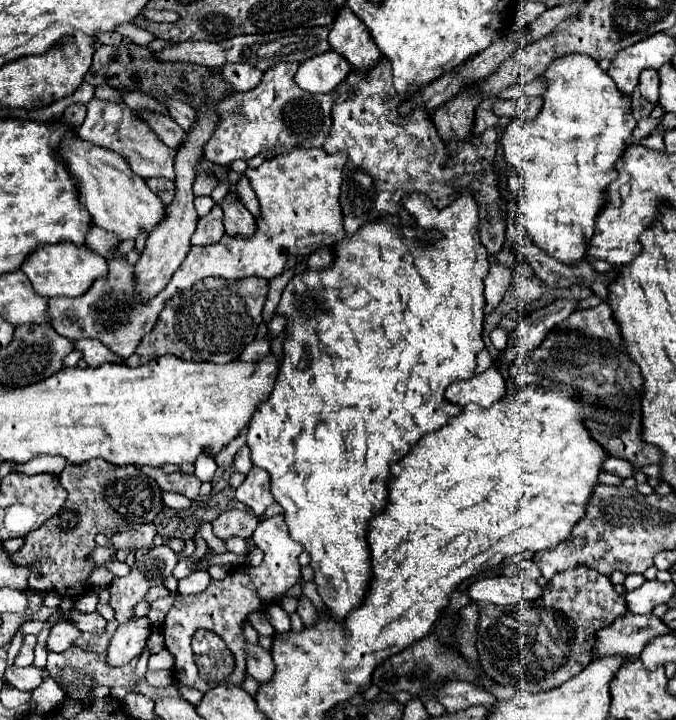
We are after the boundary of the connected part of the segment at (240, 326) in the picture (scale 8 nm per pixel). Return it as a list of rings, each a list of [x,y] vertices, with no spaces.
[[[204,278],[192,288],[176,292],[160,312],[156,326],[138,344],[136,352],[126,360],[128,366],[142,366],[156,356],[174,354],[194,362],[224,364],[238,358],[248,342],[254,340],[262,322],[262,308],[268,298],[268,280],[262,278]]]

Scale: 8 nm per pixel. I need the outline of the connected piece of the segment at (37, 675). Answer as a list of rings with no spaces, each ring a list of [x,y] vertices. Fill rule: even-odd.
[[[10,666],[10,668],[6,668],[6,680],[10,682],[10,686],[14,686],[22,692],[32,692],[44,682],[44,672],[46,670],[40,670],[36,666],[28,666],[28,668]]]

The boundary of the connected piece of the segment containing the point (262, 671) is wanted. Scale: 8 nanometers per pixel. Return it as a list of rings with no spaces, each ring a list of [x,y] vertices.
[[[246,644],[248,650],[248,674],[258,682],[266,684],[274,676],[274,662],[268,650],[264,650],[260,644]]]

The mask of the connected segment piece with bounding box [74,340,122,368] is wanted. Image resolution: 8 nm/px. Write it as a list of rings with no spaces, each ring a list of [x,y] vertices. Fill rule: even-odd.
[[[74,340],[74,350],[82,352],[82,358],[92,368],[96,368],[98,364],[104,364],[104,362],[122,362],[100,340]]]

